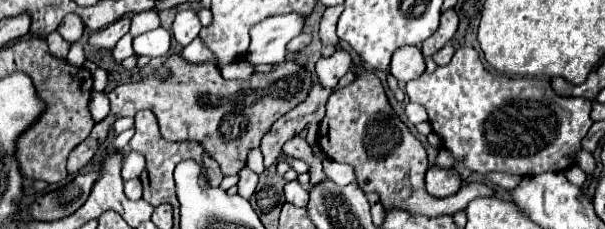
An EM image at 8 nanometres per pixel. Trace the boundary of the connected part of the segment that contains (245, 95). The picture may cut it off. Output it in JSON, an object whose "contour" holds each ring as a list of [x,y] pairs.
{"contour":[[[171,55],[147,77],[105,93],[111,111],[103,121],[95,123],[89,137],[69,153],[67,171],[77,173],[89,163],[99,143],[105,141],[113,119],[135,117],[137,111],[151,109],[159,117],[159,127],[167,141],[197,141],[219,163],[223,175],[237,175],[237,171],[245,167],[247,151],[259,147],[265,131],[269,131],[281,115],[305,101],[309,89],[311,73],[293,61],[279,63],[273,73],[257,73],[247,81],[227,81],[213,63],[189,63],[181,55]]]}

